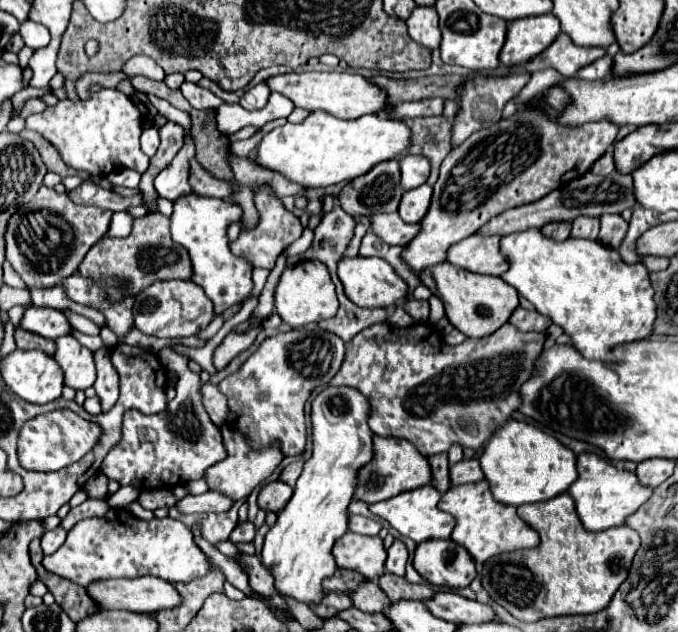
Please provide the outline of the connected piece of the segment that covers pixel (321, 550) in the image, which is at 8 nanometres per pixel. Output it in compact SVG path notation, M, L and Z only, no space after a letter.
M326 387L312 401L312 425L314 425L314 453L304 463L304 471L296 481L292 499L278 513L276 523L268 529L264 537L264 547L260 553L262 565L274 577L274 589L282 597L292 597L300 603L312 605L320 603L326 595L322 581L336 571L332 559L332 545L338 537L348 531L348 503L352 501L356 489L356 469L372 459L372 437L368 427L368 399L350 387Z

